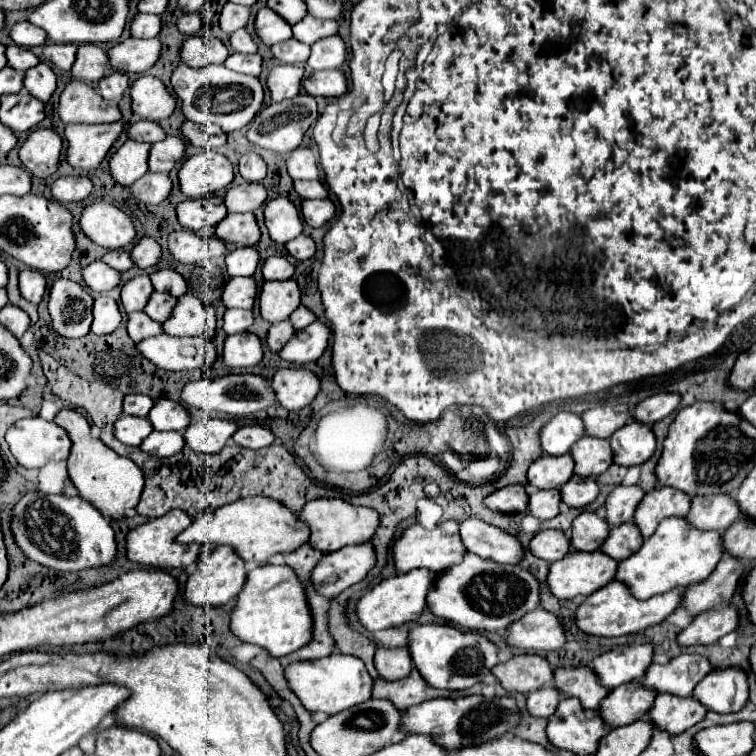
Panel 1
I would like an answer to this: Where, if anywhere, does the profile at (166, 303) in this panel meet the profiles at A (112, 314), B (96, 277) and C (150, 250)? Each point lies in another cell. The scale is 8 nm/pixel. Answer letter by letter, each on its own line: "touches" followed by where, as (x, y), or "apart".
A: apart
B: apart
C: apart

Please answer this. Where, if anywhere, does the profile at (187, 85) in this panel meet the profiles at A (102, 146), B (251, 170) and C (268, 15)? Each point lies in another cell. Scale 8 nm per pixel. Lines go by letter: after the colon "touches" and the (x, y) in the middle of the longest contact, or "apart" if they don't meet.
A: apart
B: apart
C: apart

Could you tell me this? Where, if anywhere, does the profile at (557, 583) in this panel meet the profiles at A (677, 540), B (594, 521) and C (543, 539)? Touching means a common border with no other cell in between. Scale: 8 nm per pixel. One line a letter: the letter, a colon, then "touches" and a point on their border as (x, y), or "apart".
A: touches (617, 570)
B: touches (585, 550)
C: touches (561, 558)

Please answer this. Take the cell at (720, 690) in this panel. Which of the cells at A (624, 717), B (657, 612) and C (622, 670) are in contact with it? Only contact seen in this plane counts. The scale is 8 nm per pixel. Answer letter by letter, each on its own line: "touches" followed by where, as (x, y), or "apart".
A: apart
B: apart
C: apart

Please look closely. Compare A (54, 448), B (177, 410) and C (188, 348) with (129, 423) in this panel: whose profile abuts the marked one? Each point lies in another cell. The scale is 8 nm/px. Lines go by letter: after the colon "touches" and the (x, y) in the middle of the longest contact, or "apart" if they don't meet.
A: apart
B: touches (150, 422)
C: apart

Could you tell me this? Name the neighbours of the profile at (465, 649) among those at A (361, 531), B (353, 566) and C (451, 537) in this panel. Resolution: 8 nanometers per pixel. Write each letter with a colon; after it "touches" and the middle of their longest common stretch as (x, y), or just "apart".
A: apart
B: apart
C: apart

